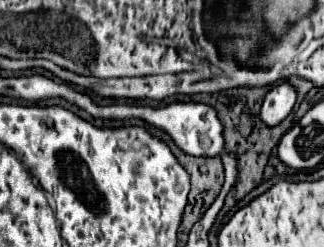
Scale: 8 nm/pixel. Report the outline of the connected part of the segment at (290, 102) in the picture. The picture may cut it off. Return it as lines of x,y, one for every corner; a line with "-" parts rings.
282,82
282,84
270,88
270,92
266,94
266,98
262,102
262,110
260,110
262,120
270,126
280,124
292,112
296,98
298,98
296,88
290,82

